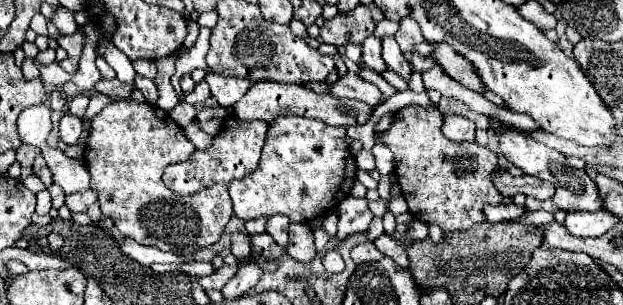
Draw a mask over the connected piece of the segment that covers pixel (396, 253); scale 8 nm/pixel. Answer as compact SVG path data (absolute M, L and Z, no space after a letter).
M383 233L383 235L375 241L375 247L377 247L383 255L395 259L395 263L399 263L401 267L409 267L407 255L405 255L405 245L399 245L399 243L397 243L393 237L389 237L387 233Z

